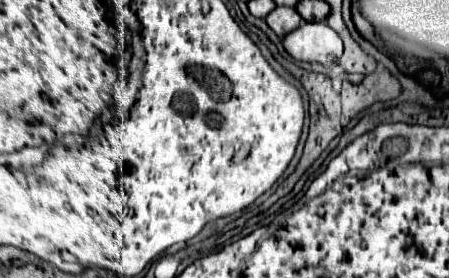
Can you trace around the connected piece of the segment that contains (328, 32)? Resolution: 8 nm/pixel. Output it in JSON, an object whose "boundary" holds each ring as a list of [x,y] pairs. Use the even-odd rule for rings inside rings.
{"boundary":[[[302,23],[294,33],[288,33],[284,49],[296,61],[330,65],[342,57],[344,43],[326,23]]]}

